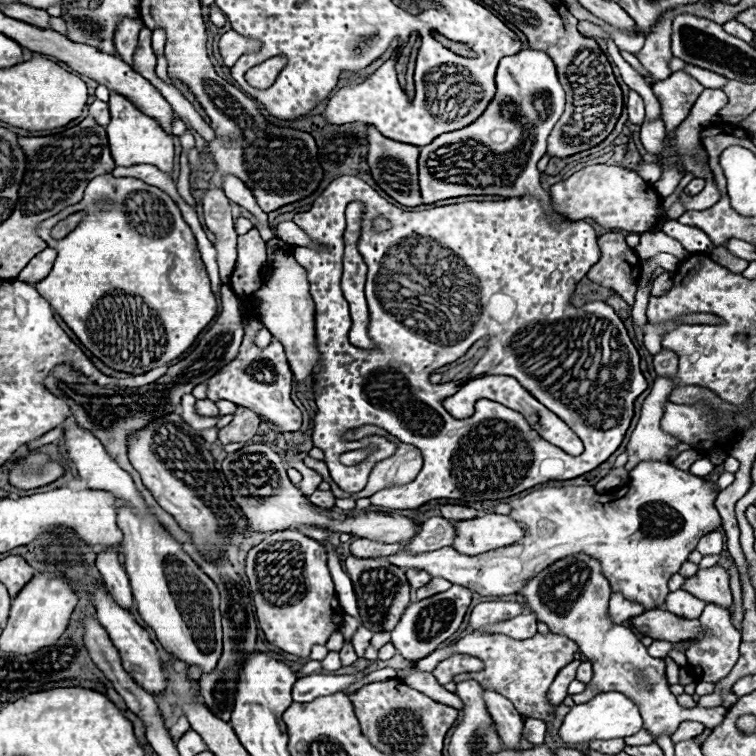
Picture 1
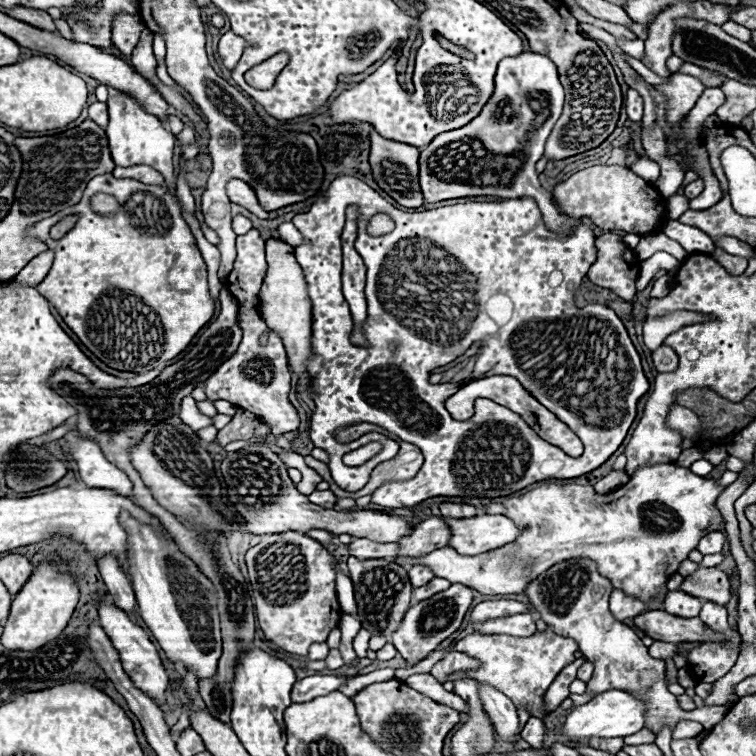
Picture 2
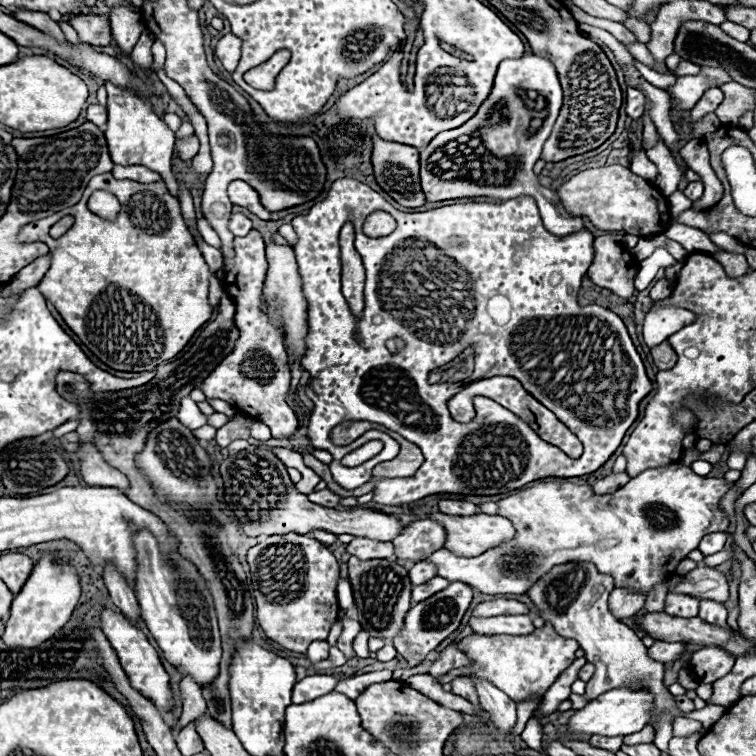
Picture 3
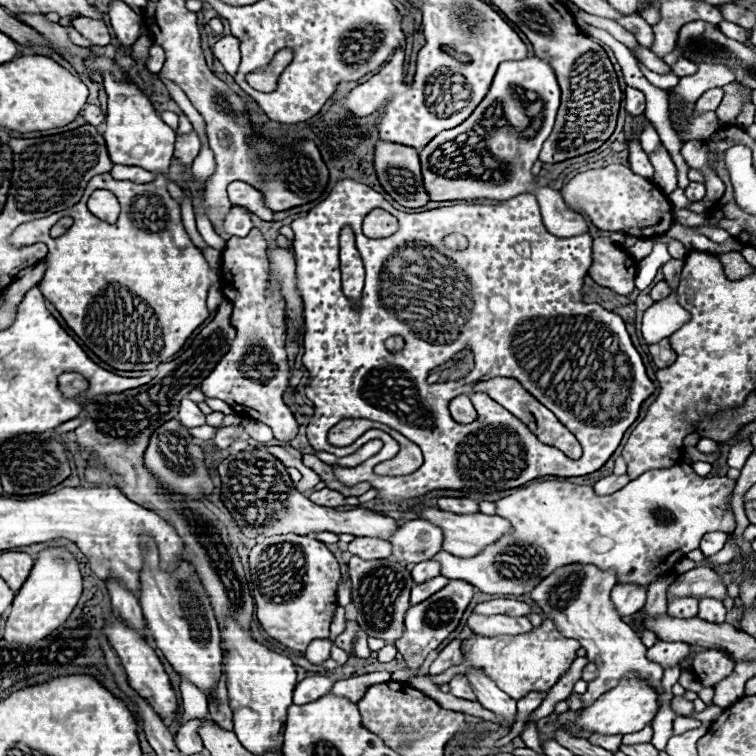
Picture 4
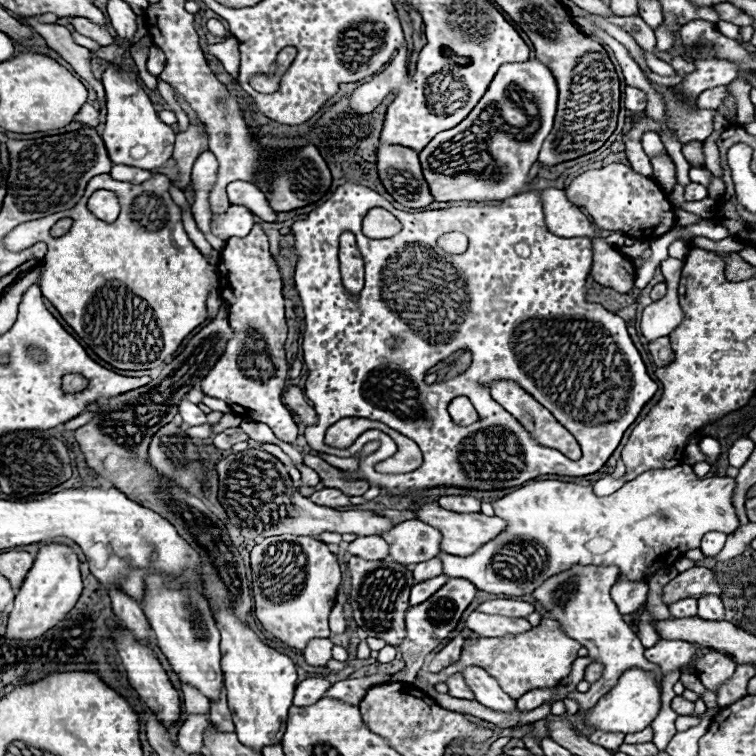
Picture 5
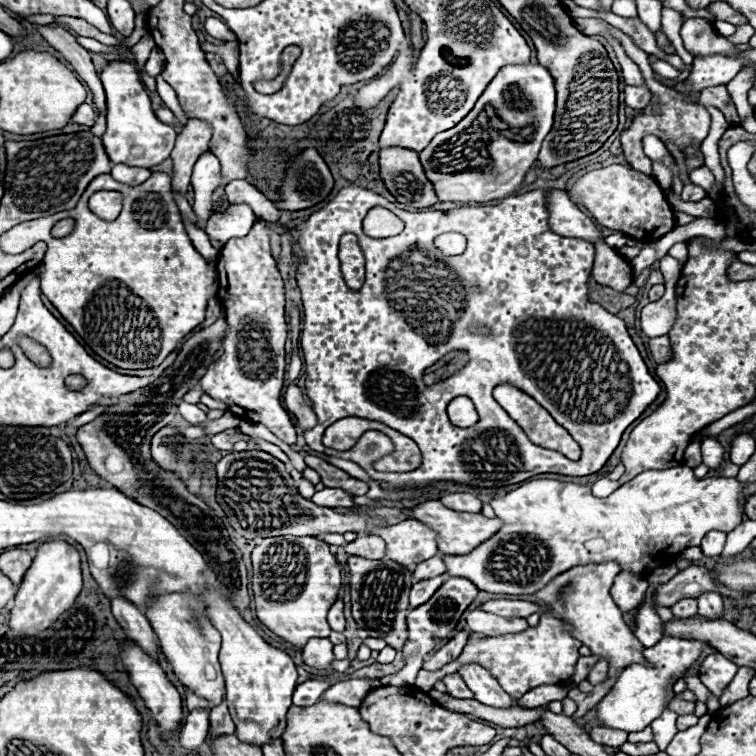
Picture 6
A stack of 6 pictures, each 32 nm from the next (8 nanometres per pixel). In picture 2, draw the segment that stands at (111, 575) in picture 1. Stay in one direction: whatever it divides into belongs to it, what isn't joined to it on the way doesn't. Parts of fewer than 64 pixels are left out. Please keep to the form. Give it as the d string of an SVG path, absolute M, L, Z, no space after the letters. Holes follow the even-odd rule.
M102 556L102 558L98 558L98 570L104 578L104 584L108 588L108 594L112 596L114 604L132 616L136 612L136 600L134 600L132 584L130 584L126 572L120 568L118 560L114 556Z

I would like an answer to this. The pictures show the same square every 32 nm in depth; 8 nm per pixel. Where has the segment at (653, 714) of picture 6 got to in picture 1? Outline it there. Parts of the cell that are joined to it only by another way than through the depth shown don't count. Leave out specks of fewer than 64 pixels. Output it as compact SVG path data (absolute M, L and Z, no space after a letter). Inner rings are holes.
M654 640L652 646L650 646L648 650L650 650L650 654L652 654L654 658L664 658L664 656L668 656L668 652L672 650L672 642L666 642L666 640ZM606 692L594 696L586 704L576 704L564 718L560 726L560 738L568 748L576 748L588 744L590 740L610 740L610 738L626 738L642 730L642 718L638 706L628 700L624 694Z

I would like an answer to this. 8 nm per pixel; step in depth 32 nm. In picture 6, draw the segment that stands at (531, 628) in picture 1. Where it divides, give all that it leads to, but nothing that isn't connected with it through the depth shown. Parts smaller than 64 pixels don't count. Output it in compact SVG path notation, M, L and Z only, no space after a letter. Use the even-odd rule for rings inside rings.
M480 608L472 610L466 618L466 624L472 632L484 634L484 636L502 636L502 634L516 634L522 632L528 626L526 618L504 618L504 616L496 616L490 612L484 612Z

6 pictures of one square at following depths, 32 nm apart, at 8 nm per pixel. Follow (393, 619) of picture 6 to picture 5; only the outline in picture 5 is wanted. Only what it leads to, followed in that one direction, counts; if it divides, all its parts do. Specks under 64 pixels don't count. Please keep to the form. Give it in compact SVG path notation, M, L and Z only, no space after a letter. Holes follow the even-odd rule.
M352 556L348 560L350 578L352 578L352 592L350 604L354 606L354 620L358 628L366 630L368 636L382 638L392 646L398 646L406 636L404 614L408 610L408 596L410 588L414 586L412 572L392 560L362 560Z

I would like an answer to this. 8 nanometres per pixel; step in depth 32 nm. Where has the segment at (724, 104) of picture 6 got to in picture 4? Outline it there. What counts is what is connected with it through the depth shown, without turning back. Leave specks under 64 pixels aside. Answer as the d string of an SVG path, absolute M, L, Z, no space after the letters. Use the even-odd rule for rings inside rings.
M721 87L706 90L706 92L700 96L700 100L696 102L696 106L694 106L694 116L698 116L698 114L702 114L702 112L706 111L715 111L723 97L724 91Z

